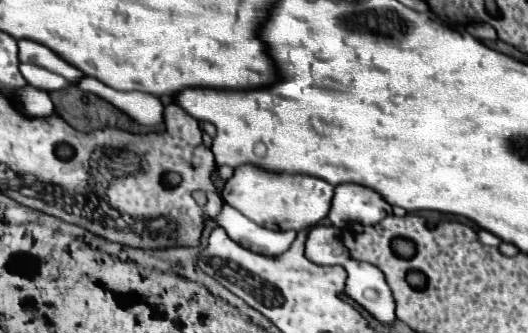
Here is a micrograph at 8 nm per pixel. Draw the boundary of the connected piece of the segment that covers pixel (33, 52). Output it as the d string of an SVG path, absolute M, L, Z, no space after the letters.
M19 39L17 47L19 47L19 61L21 63L33 63L33 65L45 67L45 69L65 77L67 81L79 81L83 77L81 71L77 71L73 65L69 65L57 53L53 53L51 49L47 49L45 45L41 45L37 41Z

